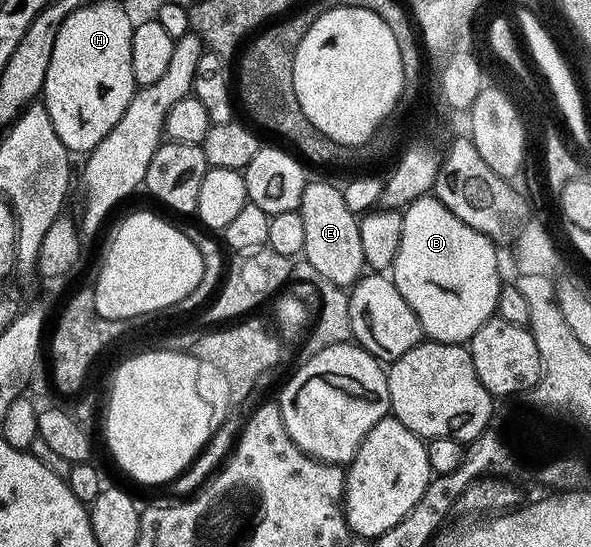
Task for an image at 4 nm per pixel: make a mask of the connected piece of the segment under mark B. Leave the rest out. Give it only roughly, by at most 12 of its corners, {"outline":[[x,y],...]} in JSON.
{"outline":[[434,195],[402,210],[389,270],[430,340],[499,308],[497,245]]}

